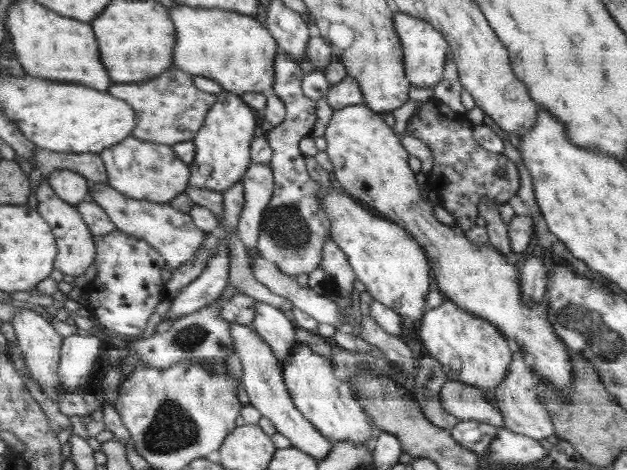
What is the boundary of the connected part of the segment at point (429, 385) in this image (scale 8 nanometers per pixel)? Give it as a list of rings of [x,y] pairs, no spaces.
[[[423,355],[417,360],[418,367],[414,376],[413,397],[418,400],[425,416],[438,427],[450,430],[460,422],[457,416],[447,413],[440,401],[440,391],[450,379],[443,371],[443,366],[432,356]]]

